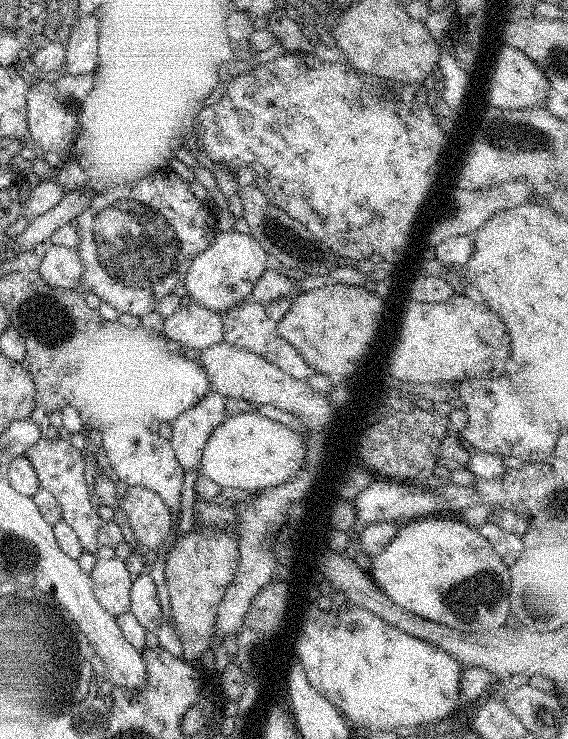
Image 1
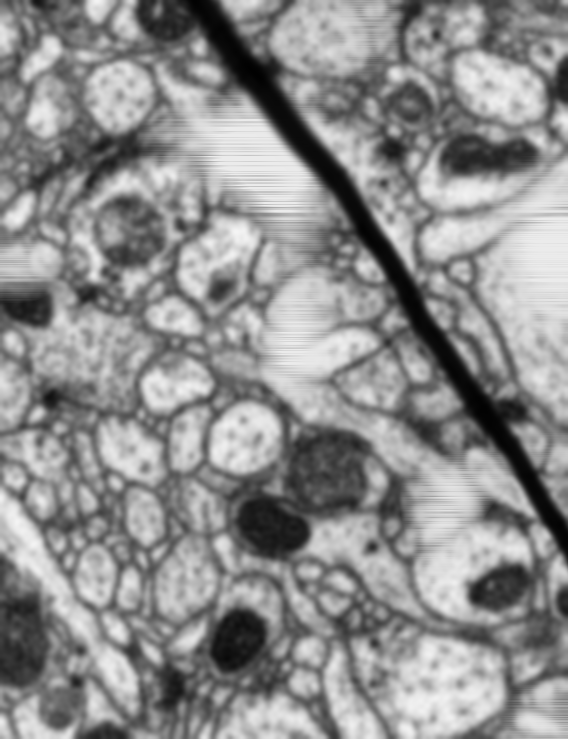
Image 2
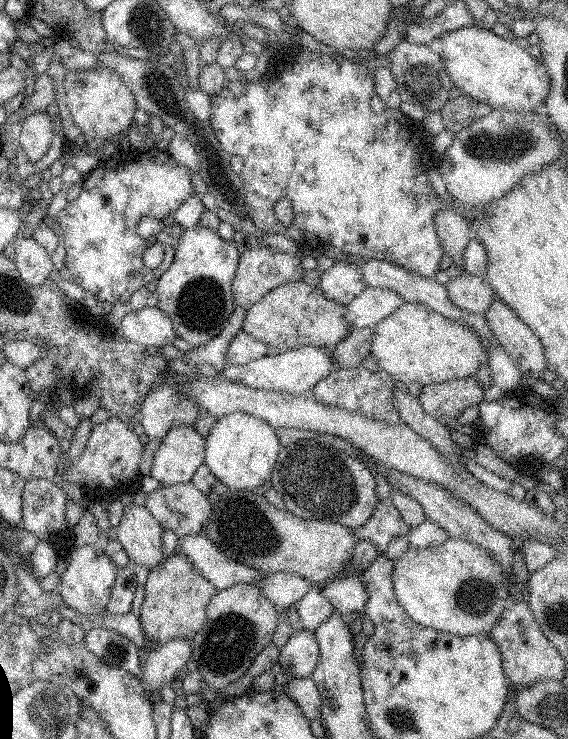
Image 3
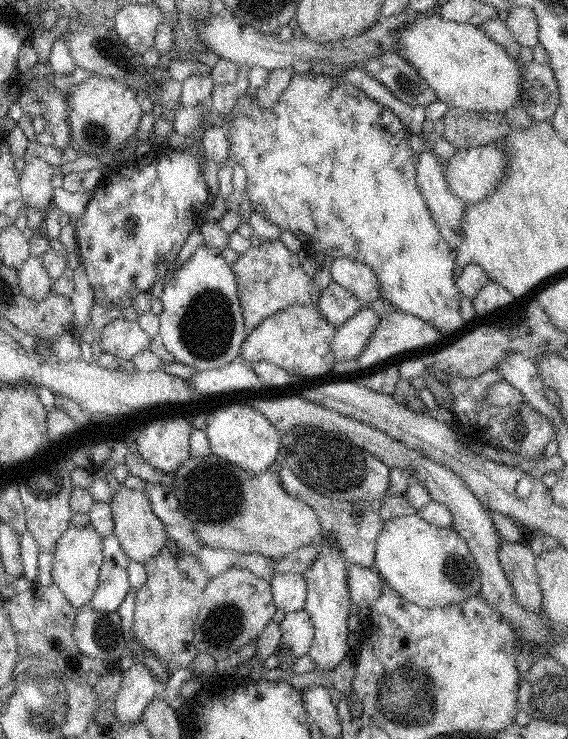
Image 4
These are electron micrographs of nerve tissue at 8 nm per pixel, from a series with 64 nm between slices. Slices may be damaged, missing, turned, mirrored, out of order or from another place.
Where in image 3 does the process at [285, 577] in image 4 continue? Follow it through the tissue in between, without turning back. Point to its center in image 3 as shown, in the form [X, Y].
[313, 608]

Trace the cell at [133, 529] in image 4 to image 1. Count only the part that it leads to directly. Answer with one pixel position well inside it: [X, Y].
[150, 520]

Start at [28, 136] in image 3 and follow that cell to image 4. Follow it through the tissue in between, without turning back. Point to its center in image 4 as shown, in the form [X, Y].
[35, 183]

